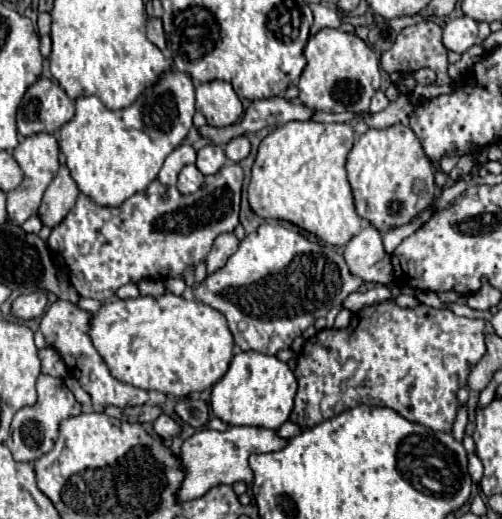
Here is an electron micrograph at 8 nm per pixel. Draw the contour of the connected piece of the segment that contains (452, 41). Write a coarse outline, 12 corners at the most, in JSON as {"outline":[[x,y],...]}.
{"outline":[[462,16],[446,22],[442,44],[464,54],[478,38],[478,24]]}

